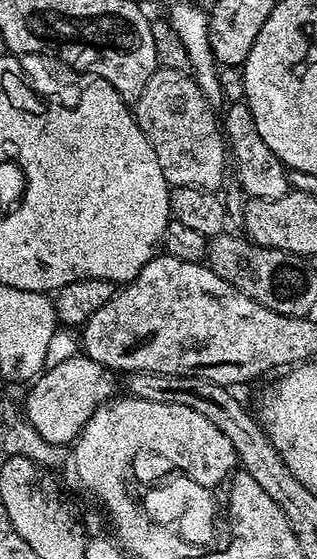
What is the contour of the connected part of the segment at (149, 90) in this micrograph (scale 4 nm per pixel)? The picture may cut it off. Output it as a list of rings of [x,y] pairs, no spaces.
[[[156,68],[153,78],[149,78],[149,86],[145,86],[145,90],[141,90],[141,98],[134,101],[133,111],[135,121],[139,123],[157,154],[157,162],[161,162],[161,170],[168,185],[176,188],[193,186],[210,192],[222,189],[223,179],[227,176],[227,166],[229,170],[229,145],[221,131],[221,120],[216,109],[205,98],[205,94],[201,94],[194,78],[187,72]]]

